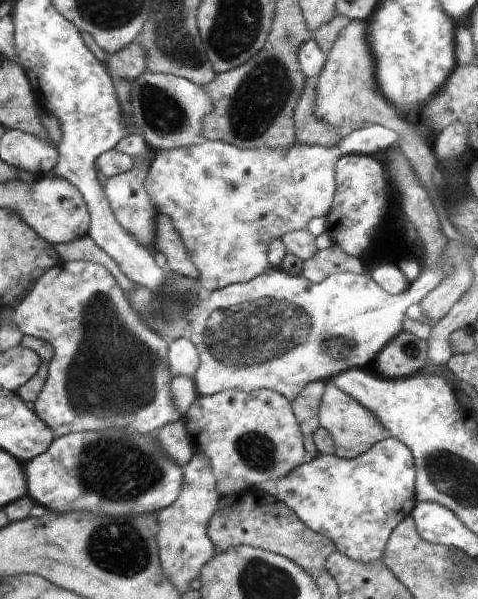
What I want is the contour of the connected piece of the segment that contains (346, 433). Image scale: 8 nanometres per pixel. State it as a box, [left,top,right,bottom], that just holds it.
[318,382,391,459]

